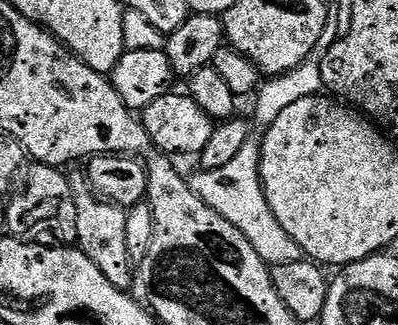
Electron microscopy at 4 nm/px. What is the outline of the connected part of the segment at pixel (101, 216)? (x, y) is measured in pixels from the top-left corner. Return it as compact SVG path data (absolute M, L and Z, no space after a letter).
M73 182L72 191L76 194L76 207L78 209L76 243L80 251L86 253L86 257L90 257L94 261L94 265L98 265L98 269L102 269L102 273L106 277L106 281L110 281L110 285L114 285L120 291L131 292L133 290L132 283L134 287L134 260L130 257L130 249L126 249L127 210L119 207L116 203L110 203L106 199L101 199L87 182Z

